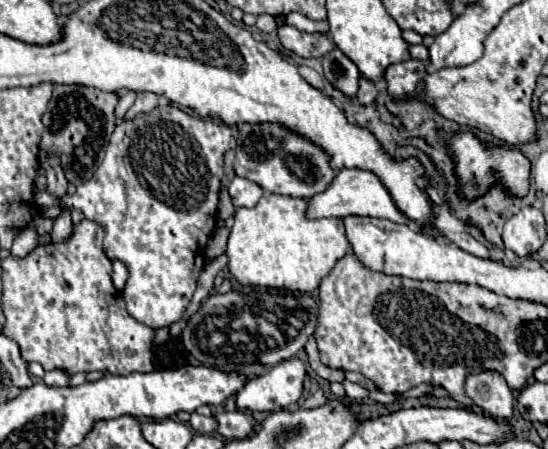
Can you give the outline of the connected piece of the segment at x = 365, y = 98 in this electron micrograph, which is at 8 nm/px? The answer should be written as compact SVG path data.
M360 79L360 91L358 91L358 101L362 103L362 105L372 105L372 103L376 103L376 97L378 97L378 89L376 89L376 85L372 83L372 81L368 81L368 79Z

